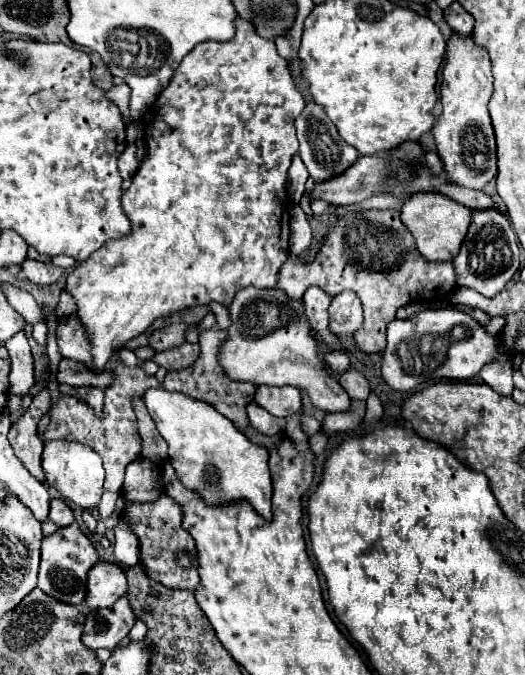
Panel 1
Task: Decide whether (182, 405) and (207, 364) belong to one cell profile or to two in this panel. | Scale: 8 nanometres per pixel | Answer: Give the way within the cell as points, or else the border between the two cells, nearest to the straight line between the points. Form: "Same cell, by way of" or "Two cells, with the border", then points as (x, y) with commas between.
Two cells, with the border (162, 386), (168, 392), (186, 394), (190, 398), (208, 402), (208, 404), (214, 407)

